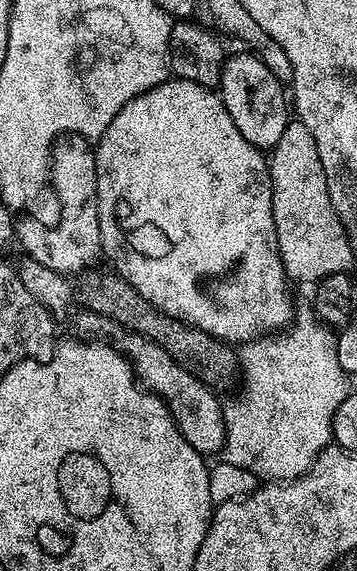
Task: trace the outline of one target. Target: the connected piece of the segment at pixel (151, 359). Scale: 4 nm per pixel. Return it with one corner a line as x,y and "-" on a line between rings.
79,310
75,316
75,328
79,331
76,333
83,338
102,336
109,338
117,351
122,352
131,361
131,368
135,372
136,379
141,381
148,392
152,392
153,395
163,400
173,422
181,430
185,442
189,442
189,446
193,446
193,450
197,450
200,456
211,458
214,452
215,455
222,453
227,431
223,421
223,404
215,397
218,396
216,389
193,378
193,374
189,374
185,366
169,358
169,354
165,354
165,350
161,350
157,342
146,340
144,336
136,332
129,332
101,314

